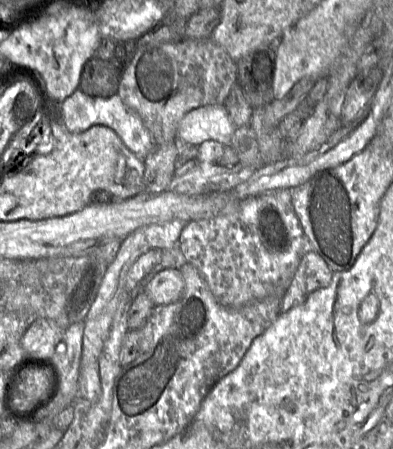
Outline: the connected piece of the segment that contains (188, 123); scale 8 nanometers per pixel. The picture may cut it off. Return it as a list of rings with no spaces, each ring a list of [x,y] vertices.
[[[206,105],[189,111],[182,118],[177,136],[181,142],[196,146],[207,140],[228,145],[235,130],[225,105]]]

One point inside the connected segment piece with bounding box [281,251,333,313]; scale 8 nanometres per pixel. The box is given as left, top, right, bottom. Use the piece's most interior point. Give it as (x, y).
(313, 273)

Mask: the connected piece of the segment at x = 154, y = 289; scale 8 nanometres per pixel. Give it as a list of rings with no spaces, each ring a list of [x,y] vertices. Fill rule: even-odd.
[[[166,268],[156,273],[144,287],[155,306],[176,302],[182,296],[185,281],[180,269]]]

